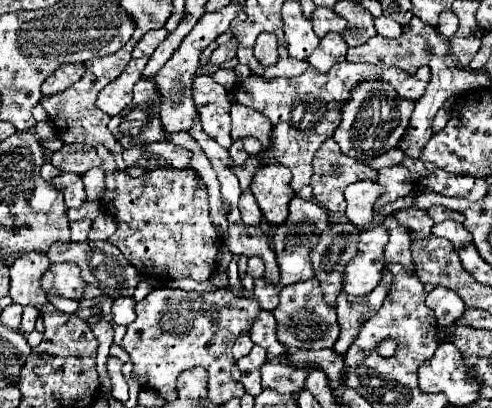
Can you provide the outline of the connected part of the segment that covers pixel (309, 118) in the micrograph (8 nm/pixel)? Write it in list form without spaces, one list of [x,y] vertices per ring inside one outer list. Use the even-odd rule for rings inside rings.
[[[342,61],[342,63],[336,63],[328,73],[320,73],[314,67],[308,67],[308,71],[304,71],[298,77],[282,77],[272,81],[266,81],[264,77],[258,77],[258,75],[250,75],[246,81],[234,87],[234,95],[238,103],[258,109],[258,113],[266,115],[272,121],[274,125],[272,135],[276,137],[274,137],[274,145],[266,149],[264,155],[266,159],[274,159],[286,165],[292,171],[292,189],[300,191],[304,185],[310,183],[314,153],[328,137],[332,137],[334,129],[340,123],[342,101],[350,97],[350,91],[360,81],[370,77],[380,77],[388,81],[400,93],[400,97],[416,101],[422,97],[422,91],[426,89],[426,83],[430,79],[430,69],[420,67],[418,73],[410,77],[400,69],[378,69],[368,63]]]

